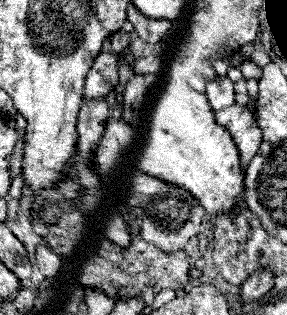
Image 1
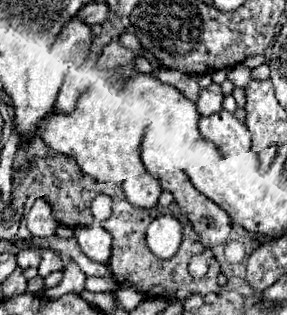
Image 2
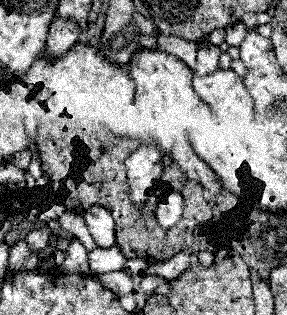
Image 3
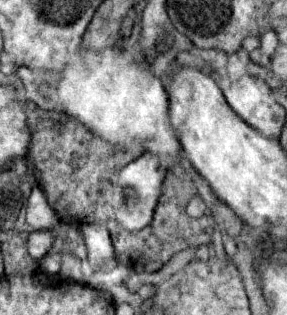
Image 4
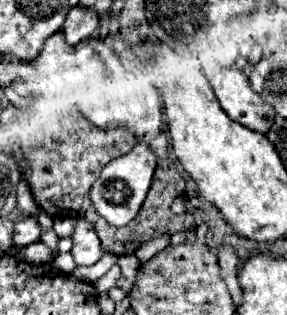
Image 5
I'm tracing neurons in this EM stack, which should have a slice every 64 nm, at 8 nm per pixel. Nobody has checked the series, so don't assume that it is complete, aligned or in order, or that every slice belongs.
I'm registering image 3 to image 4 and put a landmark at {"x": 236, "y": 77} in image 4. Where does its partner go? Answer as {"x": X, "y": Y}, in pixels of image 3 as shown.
{"x": 203, "y": 65}

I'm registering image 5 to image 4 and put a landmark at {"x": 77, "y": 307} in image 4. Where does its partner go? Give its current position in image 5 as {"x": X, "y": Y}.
{"x": 59, "y": 298}

